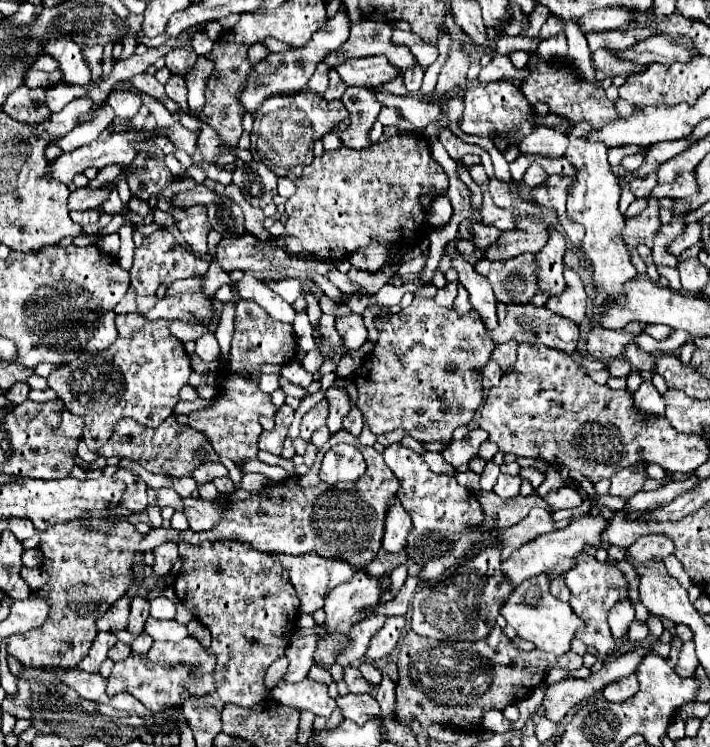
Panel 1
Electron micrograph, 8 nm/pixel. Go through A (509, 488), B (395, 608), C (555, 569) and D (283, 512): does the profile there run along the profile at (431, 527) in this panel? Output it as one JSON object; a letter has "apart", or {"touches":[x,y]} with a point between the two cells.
{"A":"apart","B":{"touches":[419,570]},"C":{"touches":[527,543]},"D":{"touches":[393,474]}}

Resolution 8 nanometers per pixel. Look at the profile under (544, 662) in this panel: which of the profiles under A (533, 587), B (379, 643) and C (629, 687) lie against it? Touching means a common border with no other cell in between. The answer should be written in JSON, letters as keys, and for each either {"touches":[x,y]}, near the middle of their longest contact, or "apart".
{"A":{"touches":[551,653]},"B":{"touches":[399,645]},"C":"apart"}

